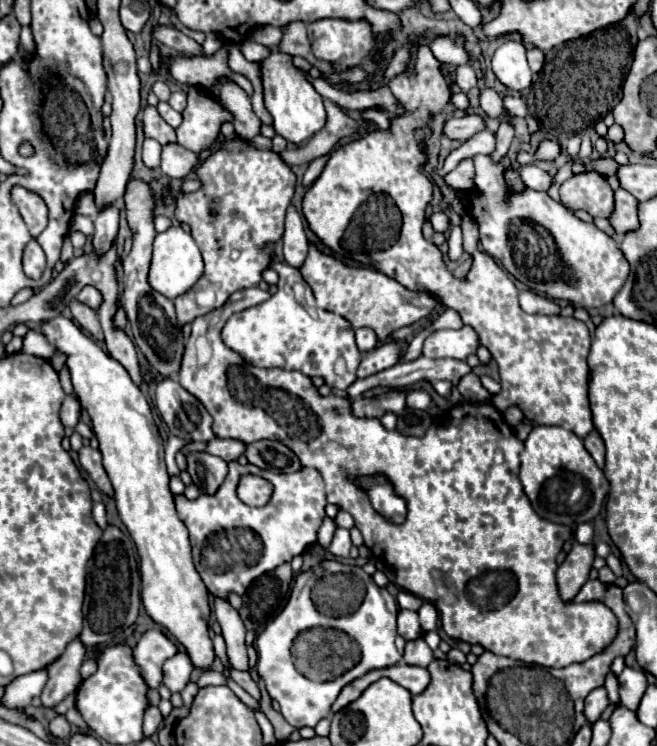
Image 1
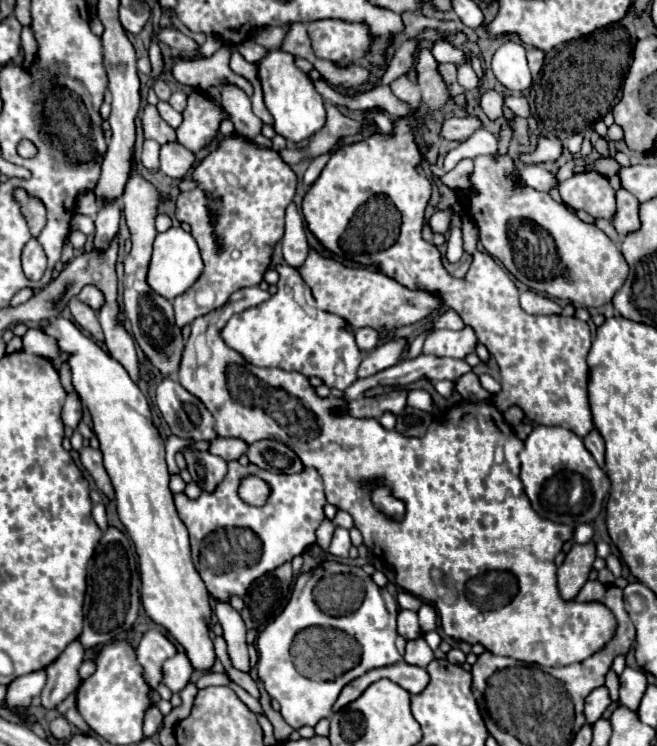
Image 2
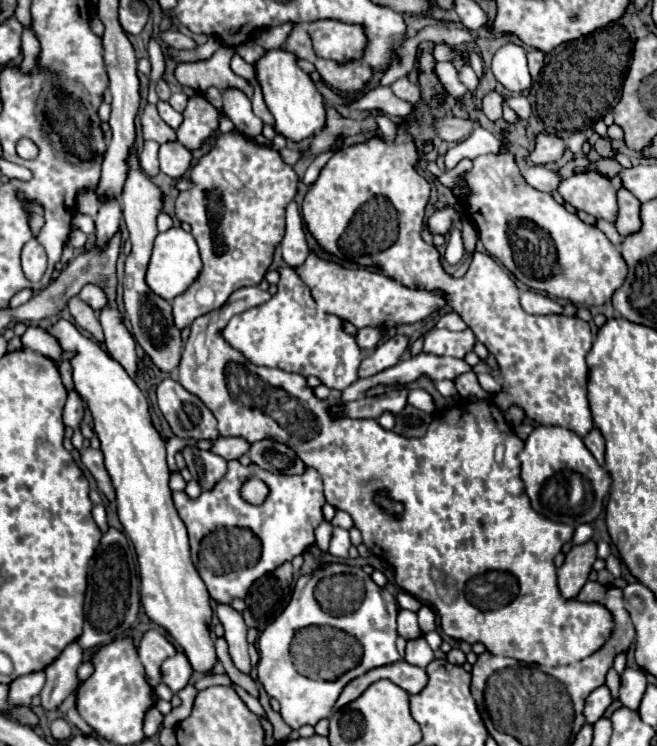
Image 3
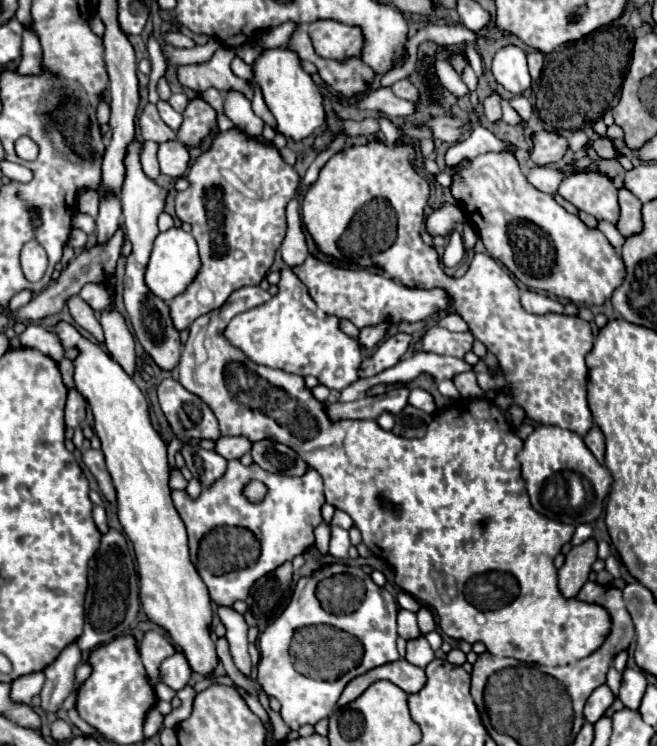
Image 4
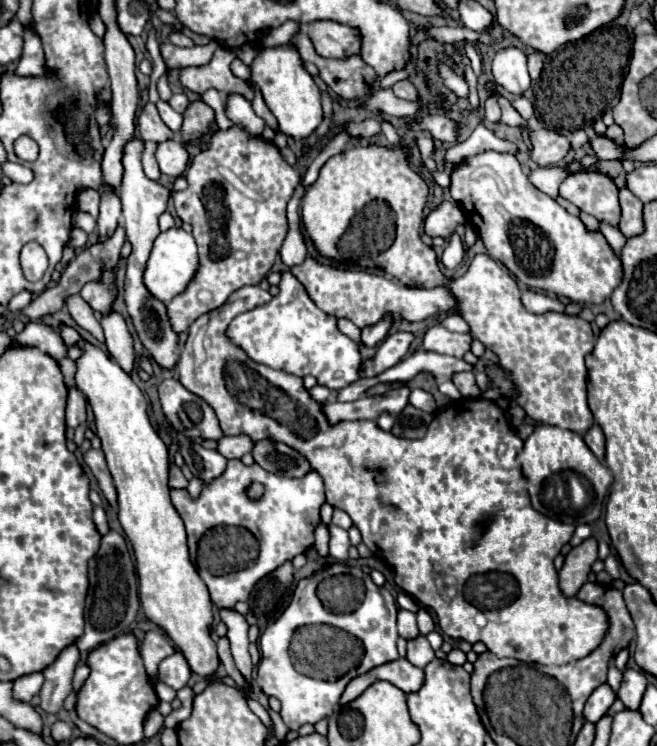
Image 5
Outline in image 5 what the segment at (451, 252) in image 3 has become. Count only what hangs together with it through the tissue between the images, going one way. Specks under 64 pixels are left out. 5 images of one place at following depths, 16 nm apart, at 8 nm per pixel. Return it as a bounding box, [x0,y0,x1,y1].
[440,236,464,270]

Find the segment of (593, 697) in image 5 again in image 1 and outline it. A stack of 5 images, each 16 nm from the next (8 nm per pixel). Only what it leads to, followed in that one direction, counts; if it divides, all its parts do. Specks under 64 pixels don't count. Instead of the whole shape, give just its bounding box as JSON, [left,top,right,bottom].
[584,686,610,722]

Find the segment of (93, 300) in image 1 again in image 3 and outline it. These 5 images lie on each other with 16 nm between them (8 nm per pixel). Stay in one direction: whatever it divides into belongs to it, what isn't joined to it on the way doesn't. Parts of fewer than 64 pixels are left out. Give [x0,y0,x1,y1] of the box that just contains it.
[78,284,108,312]

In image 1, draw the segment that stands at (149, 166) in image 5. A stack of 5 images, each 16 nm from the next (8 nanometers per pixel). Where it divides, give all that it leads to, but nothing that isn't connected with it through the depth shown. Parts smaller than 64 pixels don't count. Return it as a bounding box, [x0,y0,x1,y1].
[142,140,162,168]

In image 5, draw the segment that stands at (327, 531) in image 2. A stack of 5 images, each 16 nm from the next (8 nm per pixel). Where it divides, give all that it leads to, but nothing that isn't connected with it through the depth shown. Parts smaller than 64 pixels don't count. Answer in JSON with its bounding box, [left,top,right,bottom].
[314,524,328,556]

